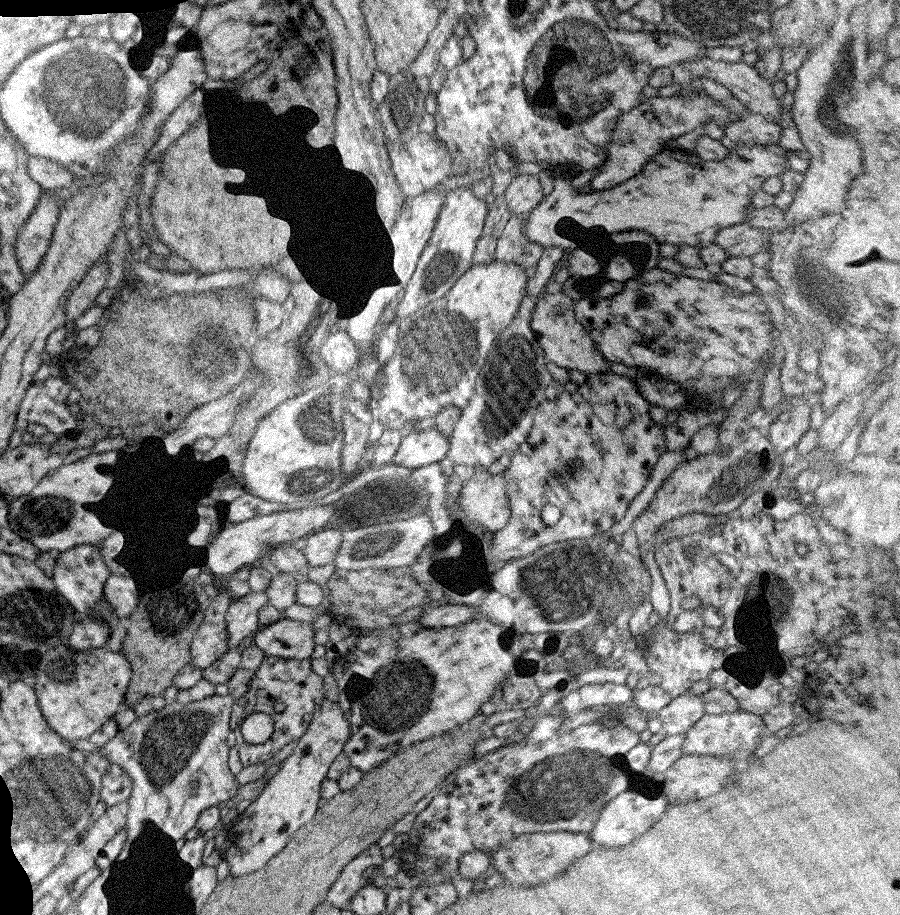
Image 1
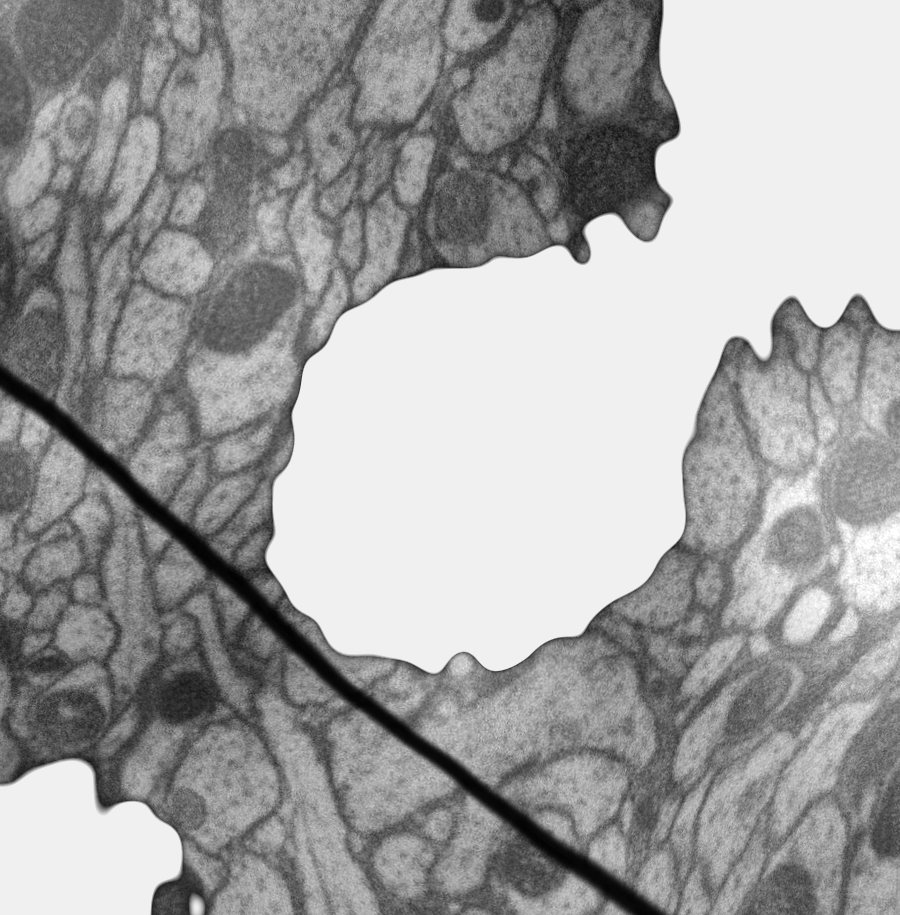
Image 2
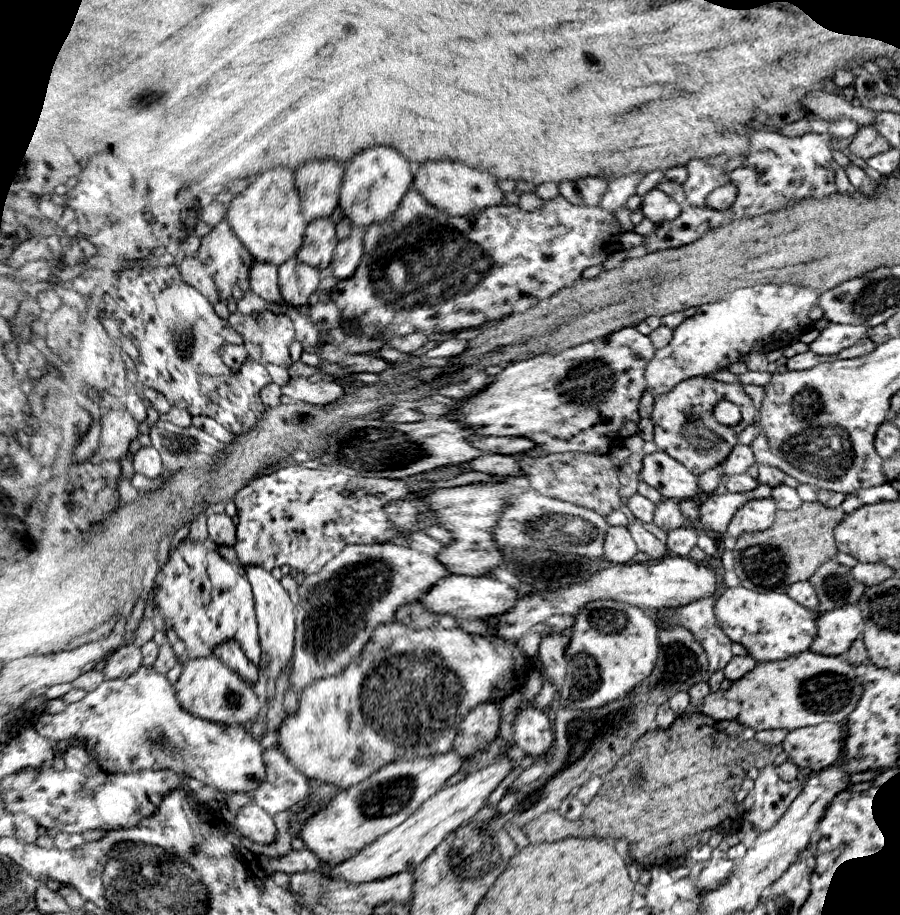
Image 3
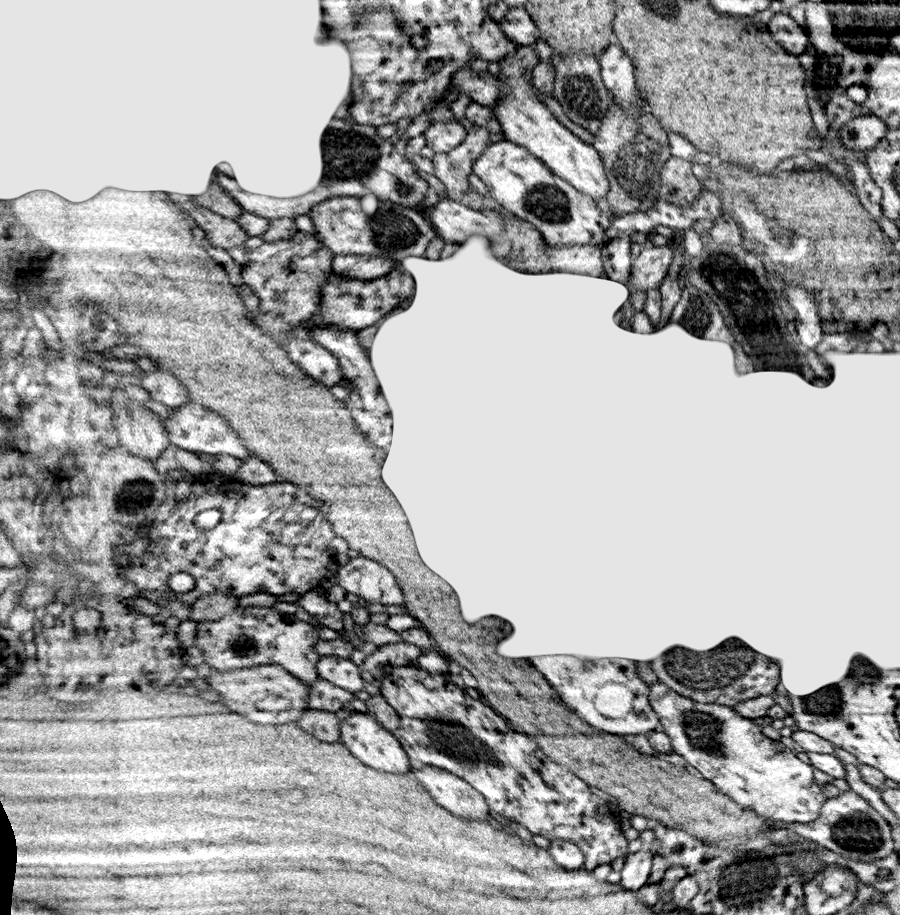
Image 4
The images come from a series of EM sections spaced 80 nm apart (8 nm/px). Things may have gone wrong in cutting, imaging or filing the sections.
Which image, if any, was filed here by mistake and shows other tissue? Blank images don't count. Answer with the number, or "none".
2

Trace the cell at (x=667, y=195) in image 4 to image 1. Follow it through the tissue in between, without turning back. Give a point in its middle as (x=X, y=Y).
(x=290, y=357)

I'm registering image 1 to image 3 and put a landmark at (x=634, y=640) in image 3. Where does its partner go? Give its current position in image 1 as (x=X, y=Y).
(x=282, y=472)

